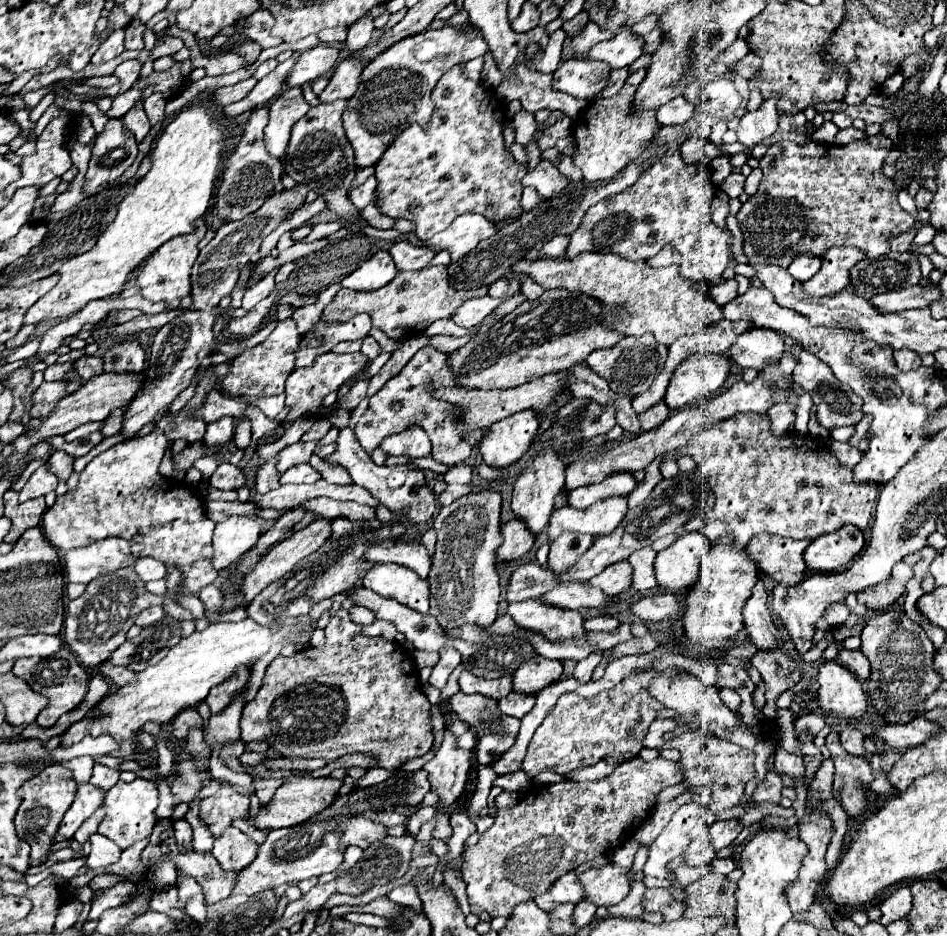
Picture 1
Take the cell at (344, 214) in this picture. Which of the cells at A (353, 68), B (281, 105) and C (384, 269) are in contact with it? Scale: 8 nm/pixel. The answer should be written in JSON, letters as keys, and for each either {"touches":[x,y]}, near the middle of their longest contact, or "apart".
{"A":{"touches":[333,101]},"B":{"touches":[290,131]},"C":"apart"}

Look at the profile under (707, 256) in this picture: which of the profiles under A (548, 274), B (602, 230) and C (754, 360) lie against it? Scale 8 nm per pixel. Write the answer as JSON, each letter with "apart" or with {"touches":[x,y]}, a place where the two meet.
{"A":{"touches":[698,281]},"B":{"touches":[674,247]},"C":"apart"}

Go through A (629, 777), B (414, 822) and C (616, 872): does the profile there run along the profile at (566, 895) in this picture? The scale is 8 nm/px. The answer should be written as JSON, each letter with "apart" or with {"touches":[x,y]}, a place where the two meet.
{"A":{"touches":[552,883]},"B":"apart","C":{"touches":[582,887]}}

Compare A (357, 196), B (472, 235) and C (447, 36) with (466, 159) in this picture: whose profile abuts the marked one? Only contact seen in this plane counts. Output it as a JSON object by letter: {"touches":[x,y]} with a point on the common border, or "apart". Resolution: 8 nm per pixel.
{"A":{"touches":[377,181]},"B":{"touches":[454,219]},"C":{"touches":[430,115]}}

